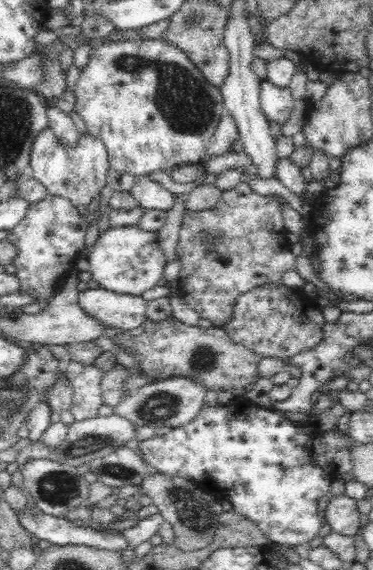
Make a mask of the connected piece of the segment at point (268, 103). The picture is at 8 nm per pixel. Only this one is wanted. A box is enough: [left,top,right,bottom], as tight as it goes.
[259,80,294,125]

